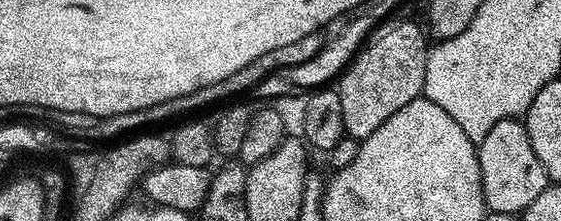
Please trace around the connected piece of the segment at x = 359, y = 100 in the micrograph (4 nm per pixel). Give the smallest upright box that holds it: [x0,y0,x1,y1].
[336,19,428,141]

